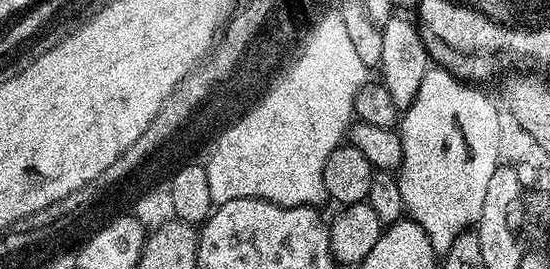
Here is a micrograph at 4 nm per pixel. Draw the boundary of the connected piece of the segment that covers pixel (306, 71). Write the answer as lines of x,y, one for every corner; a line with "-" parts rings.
344,20
329,21
326,25
321,25
316,29
317,27
310,32
303,55
300,56
293,73
286,78
285,84
281,85
281,88
277,89
277,92
273,93
272,97
269,97
269,100
265,101
265,104
261,105
253,113
252,117
246,117
245,121
241,122
241,125
238,125
237,128
228,133
224,141
216,144
214,150
211,151
211,163
205,166
205,170
207,171
207,184
211,186
211,199
217,205
227,203
231,199
263,199
283,207
299,207
300,205
317,207
322,204
321,200
326,200
327,194
325,184
323,183
323,167
327,163
327,155
331,155
331,151
342,144
343,138
346,136
347,126
354,116
353,101
359,95
359,91
365,86
367,80
367,74
365,74
367,73
367,66
363,63
363,59
359,59
359,54
355,52
355,43
351,43
351,35
347,31

